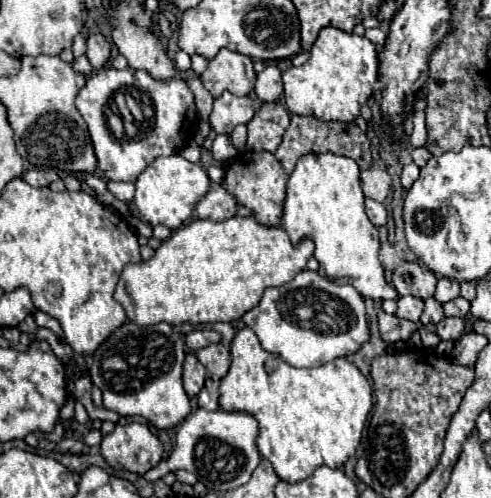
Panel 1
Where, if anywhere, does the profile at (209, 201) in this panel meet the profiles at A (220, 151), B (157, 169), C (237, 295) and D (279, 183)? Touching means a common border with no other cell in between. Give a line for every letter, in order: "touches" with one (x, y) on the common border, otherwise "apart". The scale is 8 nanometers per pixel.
A: apart
B: touches (200, 199)
C: touches (215, 220)
D: touches (229, 194)

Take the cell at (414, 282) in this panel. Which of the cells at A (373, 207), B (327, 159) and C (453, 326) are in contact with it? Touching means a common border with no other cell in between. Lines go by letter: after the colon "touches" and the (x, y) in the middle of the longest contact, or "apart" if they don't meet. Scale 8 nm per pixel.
A: apart
B: touches (393, 287)
C: apart

